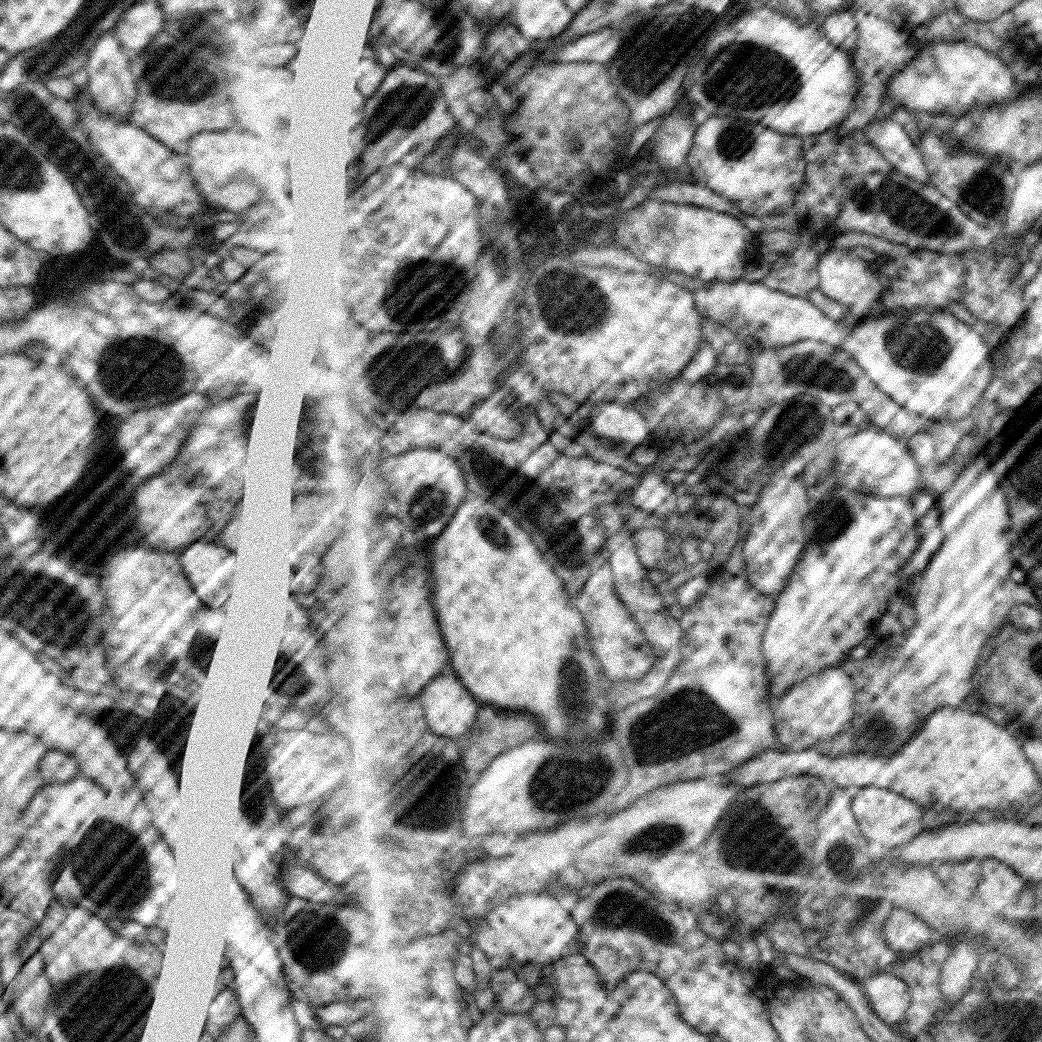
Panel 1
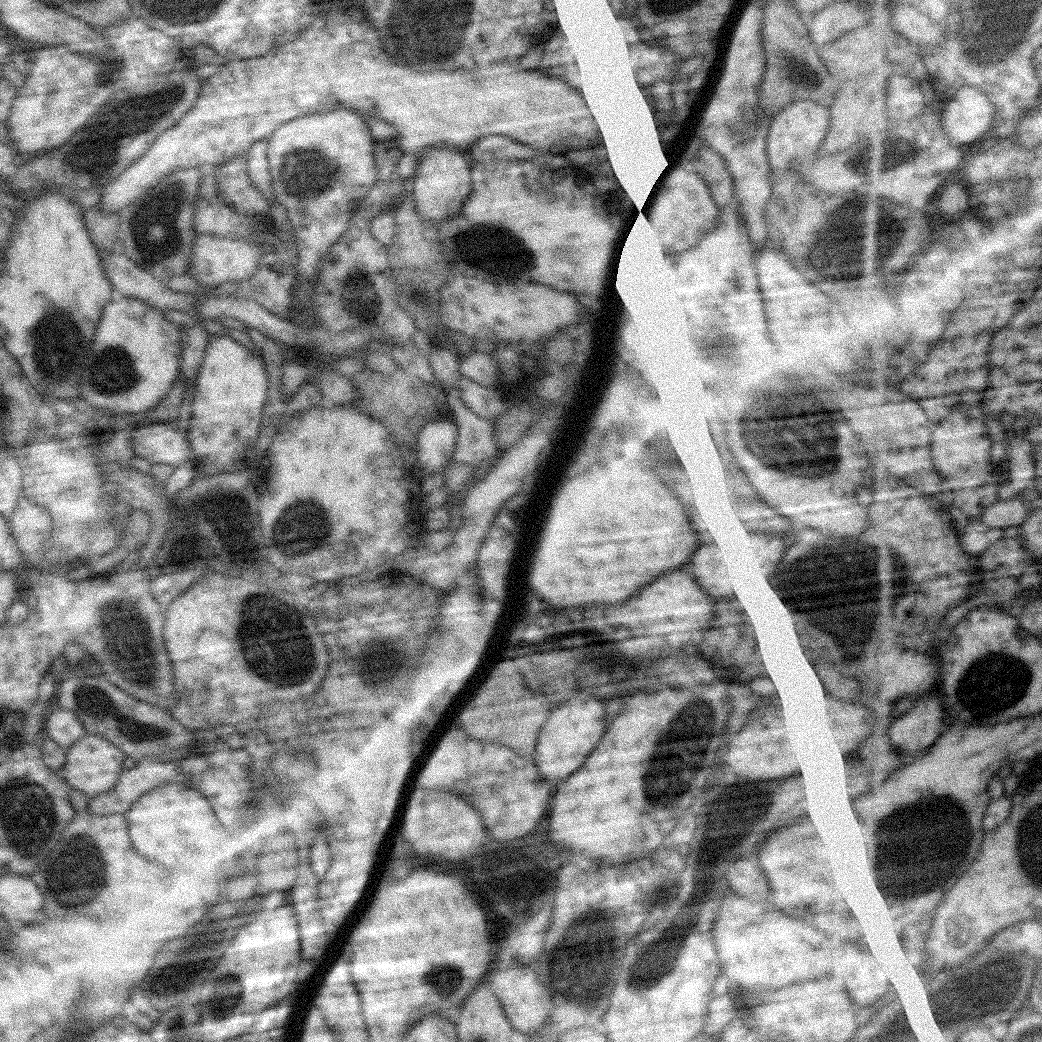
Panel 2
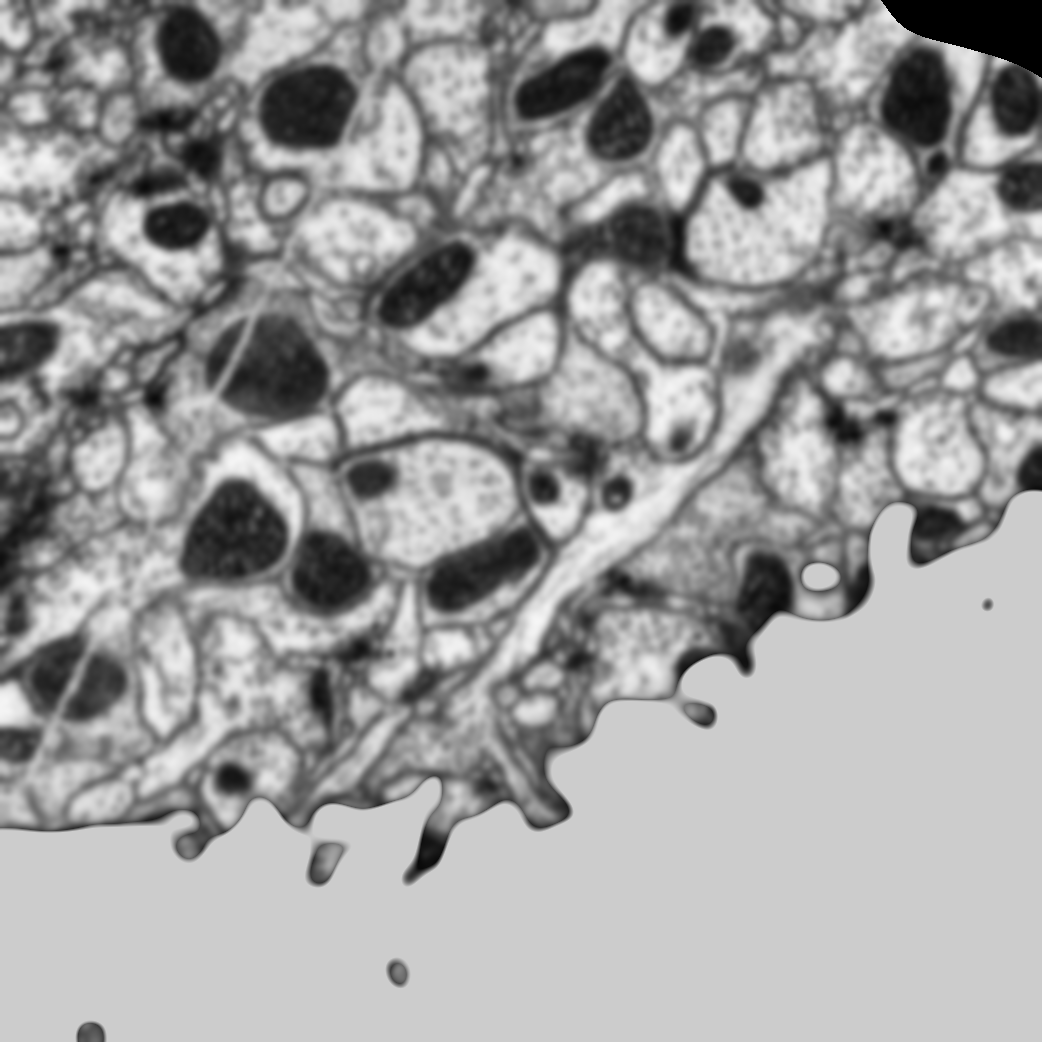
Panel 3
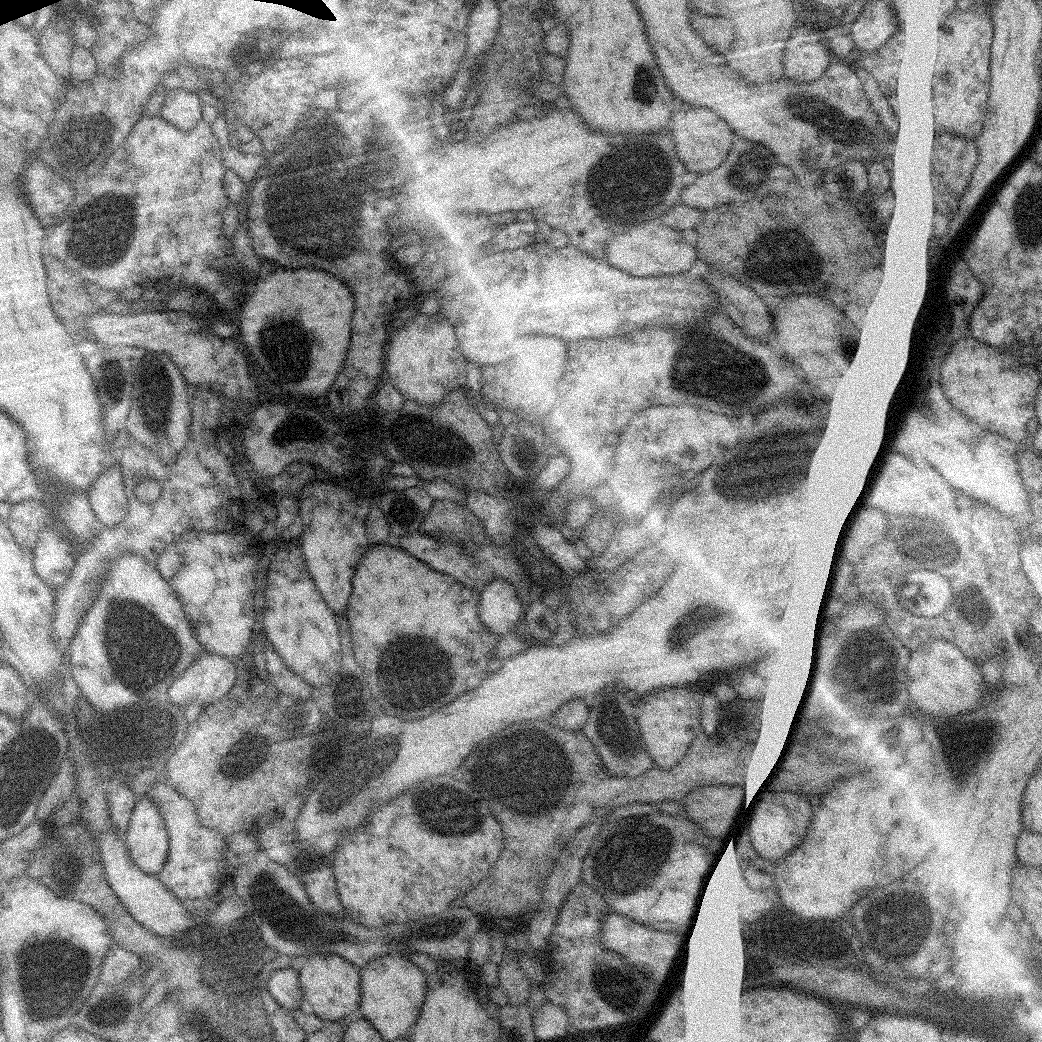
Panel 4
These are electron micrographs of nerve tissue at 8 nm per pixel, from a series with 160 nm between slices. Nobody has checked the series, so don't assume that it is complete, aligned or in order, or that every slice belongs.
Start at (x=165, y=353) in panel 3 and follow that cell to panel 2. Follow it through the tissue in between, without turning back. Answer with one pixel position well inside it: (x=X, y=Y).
(x=979, y=537)

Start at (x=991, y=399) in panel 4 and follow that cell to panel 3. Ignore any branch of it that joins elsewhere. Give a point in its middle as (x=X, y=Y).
(x=95, y=462)

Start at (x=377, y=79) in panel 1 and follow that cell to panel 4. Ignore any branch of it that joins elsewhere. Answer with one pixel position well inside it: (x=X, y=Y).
(x=284, y=985)

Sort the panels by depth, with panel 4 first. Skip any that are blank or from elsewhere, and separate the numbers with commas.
4, 1, 2, 3

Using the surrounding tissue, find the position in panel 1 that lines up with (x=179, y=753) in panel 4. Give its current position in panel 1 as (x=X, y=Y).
(x=610, y=87)

